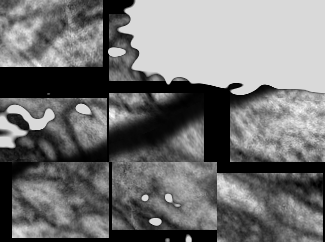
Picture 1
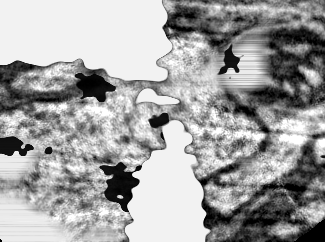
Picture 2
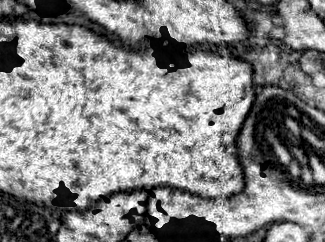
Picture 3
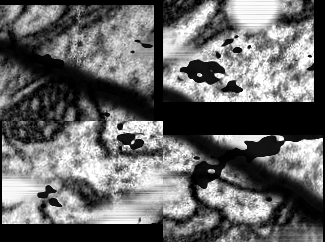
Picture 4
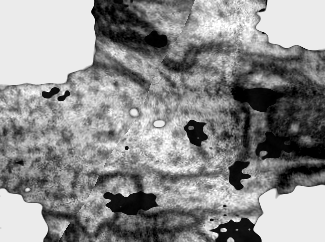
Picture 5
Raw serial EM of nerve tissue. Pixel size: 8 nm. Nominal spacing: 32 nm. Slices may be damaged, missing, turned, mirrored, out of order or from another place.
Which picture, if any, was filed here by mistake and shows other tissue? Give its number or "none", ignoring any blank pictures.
none

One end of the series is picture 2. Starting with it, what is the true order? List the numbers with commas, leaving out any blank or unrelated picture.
2, 3, 1, 4, 5

